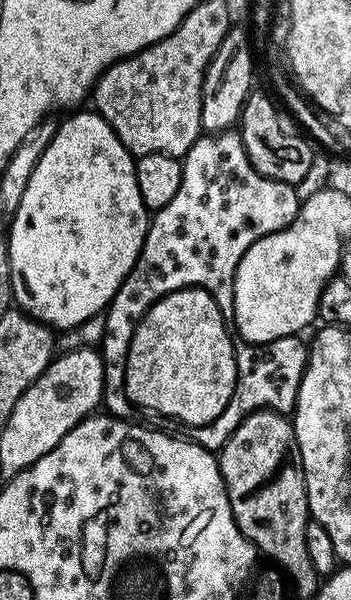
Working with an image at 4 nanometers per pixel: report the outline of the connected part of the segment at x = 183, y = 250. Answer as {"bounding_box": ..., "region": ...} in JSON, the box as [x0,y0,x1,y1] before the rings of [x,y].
{"bounding_box":[104,131,299,418],"region":[[[236,131],[198,136],[181,160],[183,182],[167,206],[152,213],[139,258],[129,276],[119,286],[105,320],[104,403],[118,418],[127,418],[127,400],[121,400],[121,374],[127,338],[135,318],[159,292],[181,284],[201,288],[215,304],[221,324],[235,322],[233,283],[235,270],[247,250],[259,238],[285,228],[299,211],[298,189],[291,184],[267,178],[251,166],[247,150]]]}

